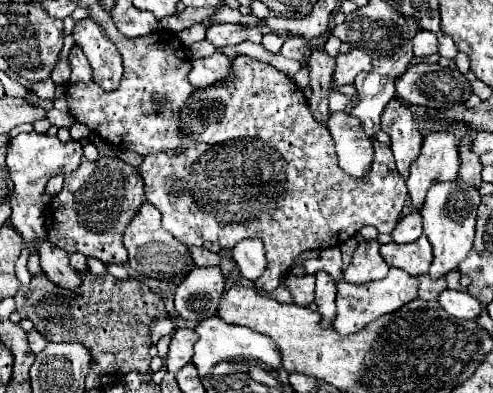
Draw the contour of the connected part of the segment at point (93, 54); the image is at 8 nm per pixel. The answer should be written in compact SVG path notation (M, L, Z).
M79 20L73 28L73 38L81 44L85 56L93 70L93 79L103 90L111 92L119 86L123 76L121 54L117 52L115 44L103 32L101 24L95 20Z

